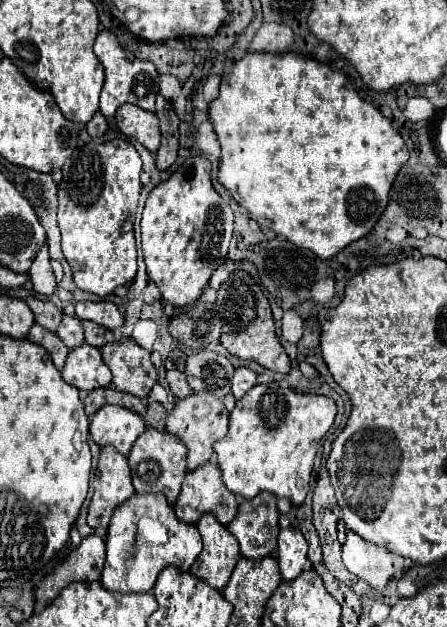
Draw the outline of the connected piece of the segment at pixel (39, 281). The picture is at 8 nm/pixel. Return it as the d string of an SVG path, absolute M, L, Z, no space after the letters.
M43 246L43 250L37 254L37 258L33 260L33 266L29 270L29 276L33 280L33 286L39 294L45 296L52 295L56 288L57 282L51 270L51 264L49 264L49 252L47 252L47 246Z

